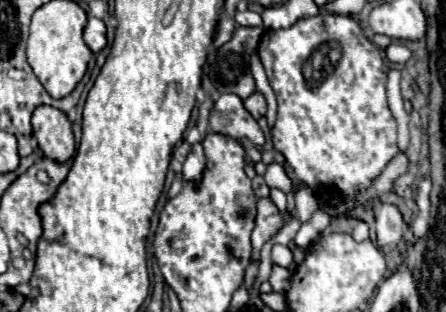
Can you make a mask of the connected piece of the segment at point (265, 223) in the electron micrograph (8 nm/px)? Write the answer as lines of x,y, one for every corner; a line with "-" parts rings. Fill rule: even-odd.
260,198
256,202
256,220
254,220
254,230
252,230
252,262
258,262
262,246
282,230
282,226
288,220
288,212
280,214
278,208
270,198

